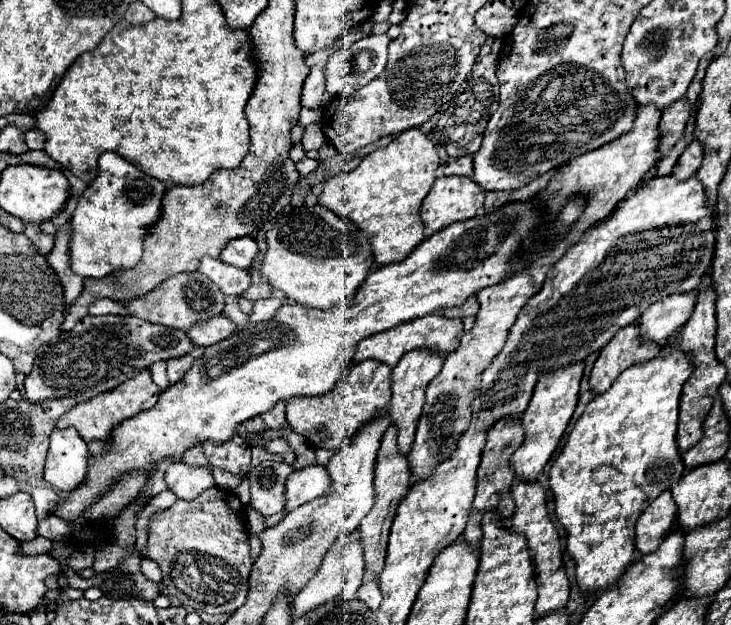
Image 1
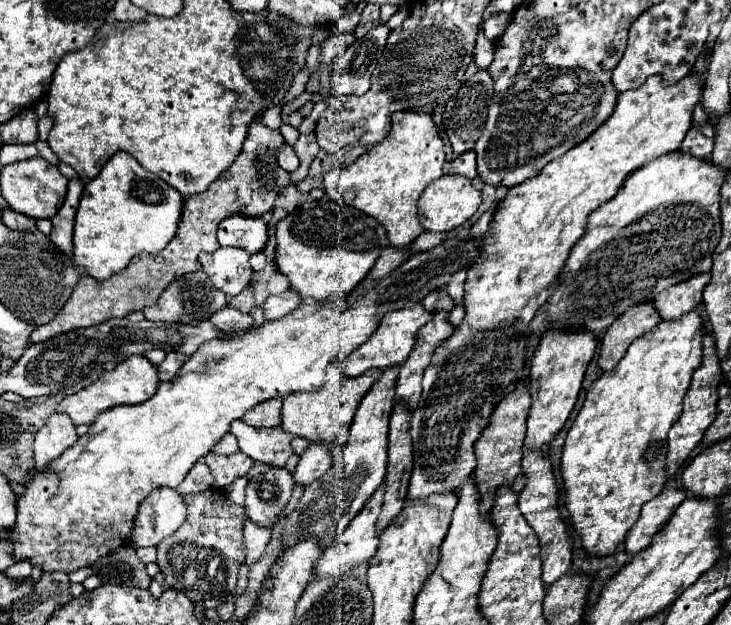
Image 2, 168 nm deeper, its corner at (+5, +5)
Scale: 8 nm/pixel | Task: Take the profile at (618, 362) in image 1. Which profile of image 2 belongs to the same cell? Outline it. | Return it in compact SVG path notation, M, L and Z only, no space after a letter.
M642 302L636 306L630 306L604 334L600 344L600 360L598 366L602 370L612 370L622 356L626 354L626 348L642 336L646 330L654 328L660 322L660 314L654 306L654 302Z

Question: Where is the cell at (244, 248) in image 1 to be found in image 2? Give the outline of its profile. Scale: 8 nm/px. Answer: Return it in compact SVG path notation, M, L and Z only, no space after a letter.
M232 214L226 220L222 220L218 228L218 242L220 246L236 246L244 248L250 254L260 252L266 246L268 232L266 232L266 220L262 216L240 216Z

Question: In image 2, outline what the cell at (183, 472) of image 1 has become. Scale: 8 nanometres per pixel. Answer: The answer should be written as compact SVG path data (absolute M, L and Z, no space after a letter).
M160 488L152 492L148 500L142 502L138 514L138 528L134 528L130 546L146 548L156 546L162 538L174 534L186 520L184 498L170 488Z

